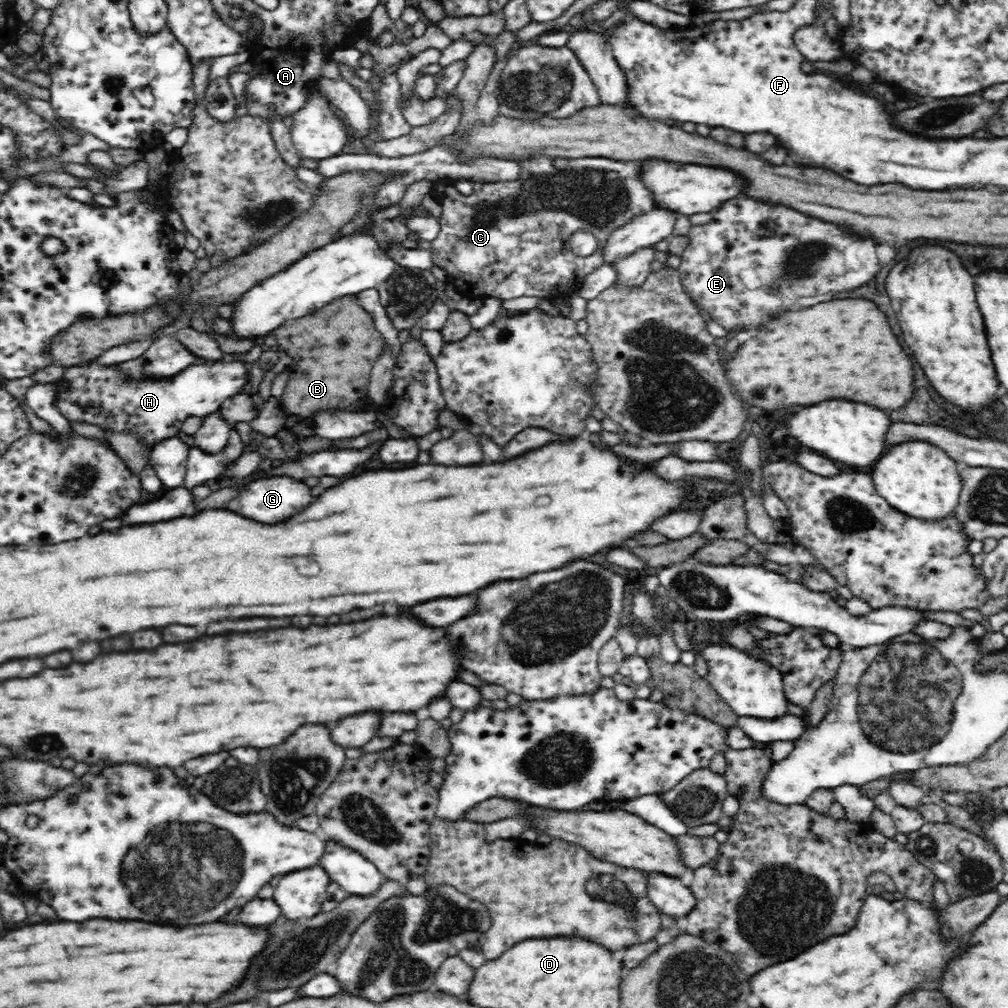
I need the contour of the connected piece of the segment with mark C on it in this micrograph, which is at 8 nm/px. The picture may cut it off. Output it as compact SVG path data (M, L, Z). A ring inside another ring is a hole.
M534 153L534 155L526 157L511 157L510 160L514 161L519 167L517 179L475 182L473 183L474 190L468 196L458 192L455 185L456 181L450 178L438 178L432 182L431 188L433 190L431 195L442 206L442 214L439 218L441 227L436 238L430 241L429 253L433 263L446 272L449 288L466 298L483 299L492 297L508 300L520 298L521 296L534 296L546 300L564 299L568 297L568 294L578 292L583 284L584 277L604 264L601 260L601 250L605 245L608 233L623 224L629 223L635 216L646 214L656 207L654 197L646 191L646 188L638 180L638 168L636 168L638 162L618 162L618 160L610 160L610 158L604 158L604 156L586 156L586 158L560 158L560 156L556 156L556 158L550 158L550 156L542 155L542 153ZM574 232L589 232L596 238L597 245L592 254L580 256L572 251L570 240Z

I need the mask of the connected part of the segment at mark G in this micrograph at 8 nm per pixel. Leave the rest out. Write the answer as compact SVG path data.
M274 476L274 478L258 479L258 482L250 482L242 488L240 492L242 498L242 508L240 514L246 518L252 518L262 524L276 524L284 522L294 514L300 514L306 510L308 504L312 504L312 494L310 488L302 481L286 476Z

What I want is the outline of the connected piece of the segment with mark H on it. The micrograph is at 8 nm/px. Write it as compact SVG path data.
M222 358L220 360L208 361L207 363L196 363L188 366L172 378L166 380L136 380L136 382L120 382L125 380L120 376L121 372L115 370L115 366L102 366L90 361L86 366L68 366L64 370L58 385L58 396L56 404L60 411L70 422L86 422L99 426L104 430L108 429L132 429L136 431L142 439L148 441L148 445L153 446L159 440L174 437L180 430L182 423L190 416L206 417L216 413L221 404L236 394L244 393L244 386L250 380L251 365L240 358Z

